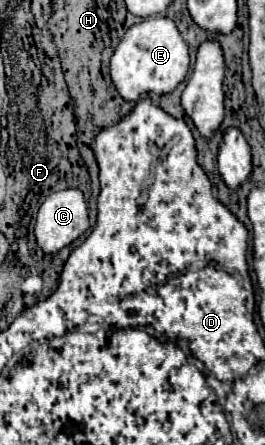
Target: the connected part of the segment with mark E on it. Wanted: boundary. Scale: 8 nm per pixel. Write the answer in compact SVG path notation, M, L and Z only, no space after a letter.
M151 17L133 25L111 57L111 79L125 101L139 101L147 93L167 95L185 79L189 71L189 49L175 23L167 17Z

